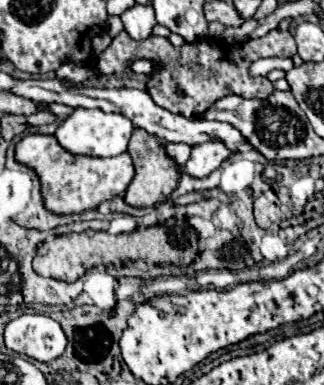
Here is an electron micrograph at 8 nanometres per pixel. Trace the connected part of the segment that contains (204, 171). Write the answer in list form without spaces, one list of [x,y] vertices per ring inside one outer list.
[[[208,141],[204,145],[196,145],[192,149],[190,159],[184,165],[184,173],[188,173],[190,177],[198,177],[204,179],[208,177],[214,169],[220,167],[220,163],[224,159],[230,157],[230,149],[226,145],[222,145],[220,141]]]

